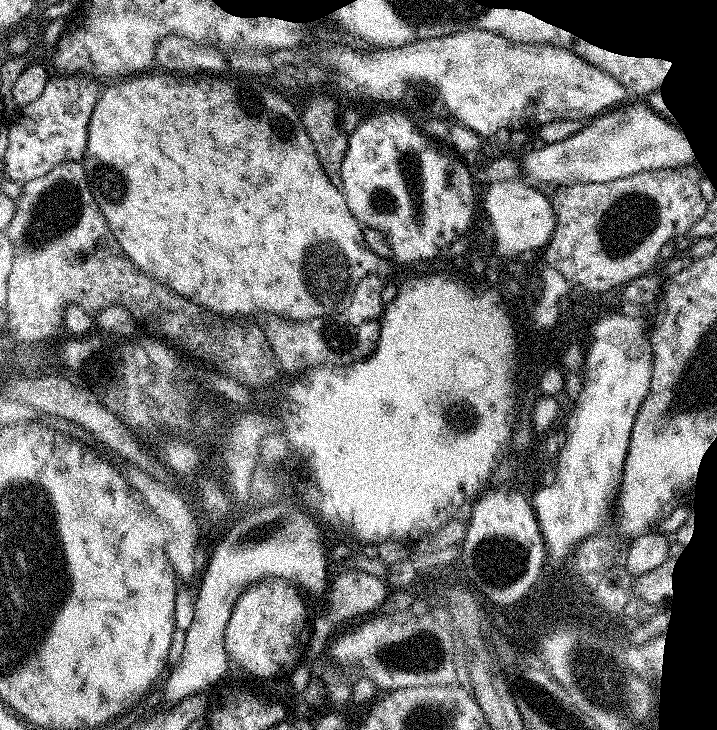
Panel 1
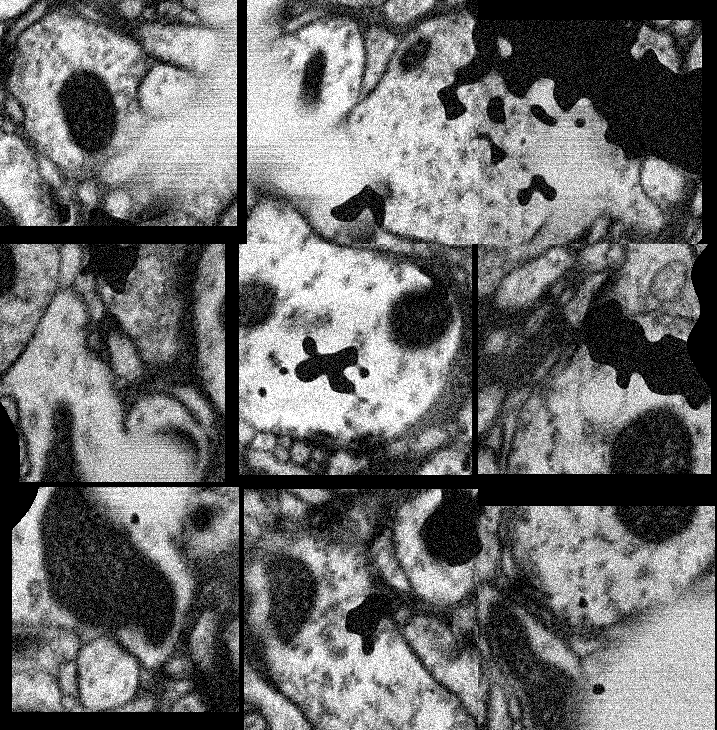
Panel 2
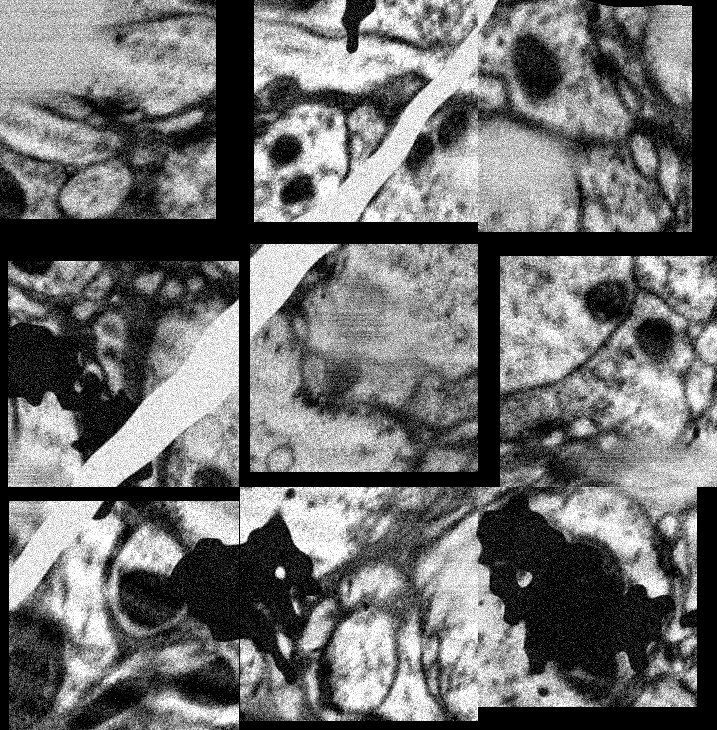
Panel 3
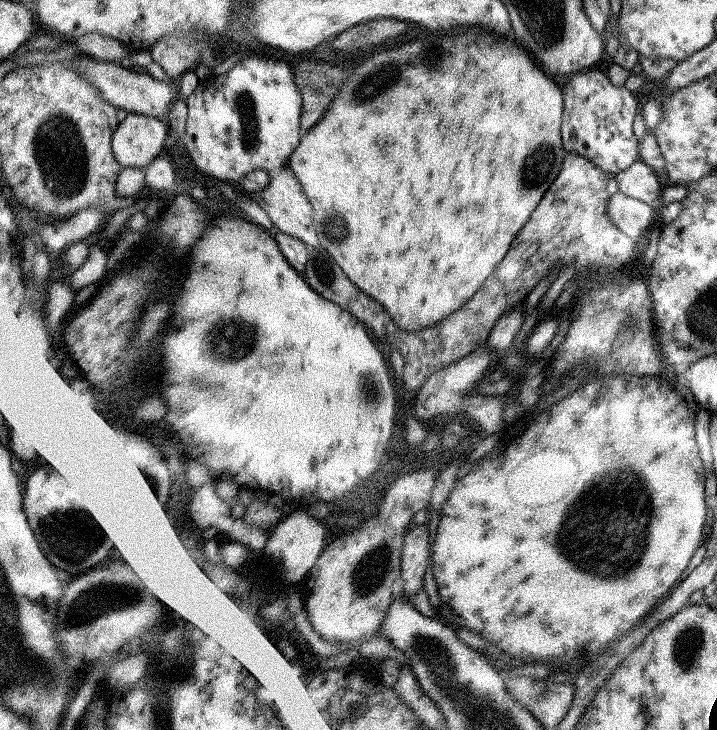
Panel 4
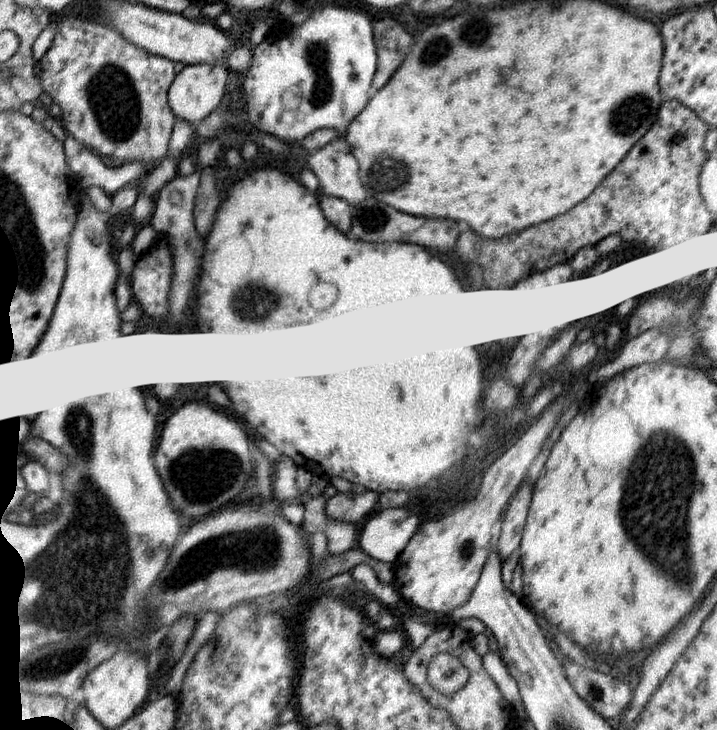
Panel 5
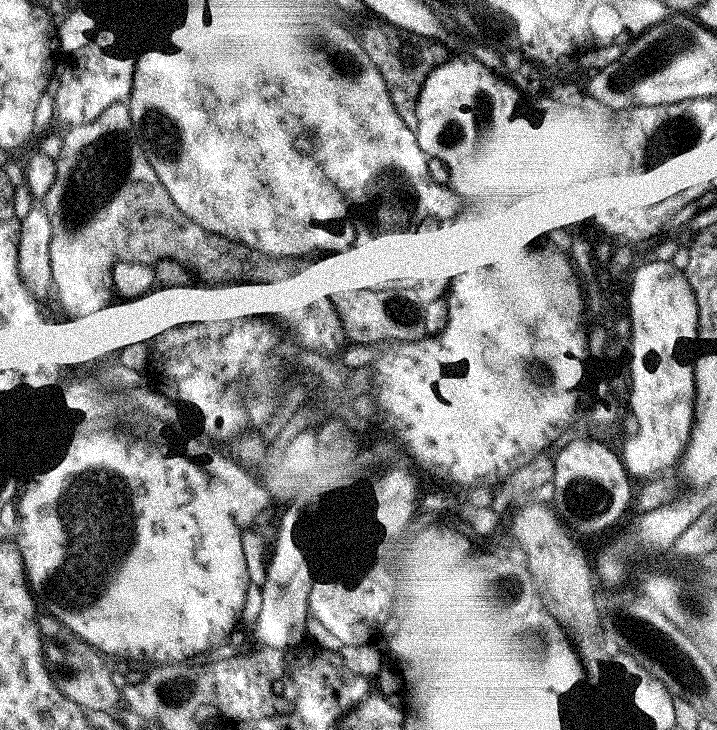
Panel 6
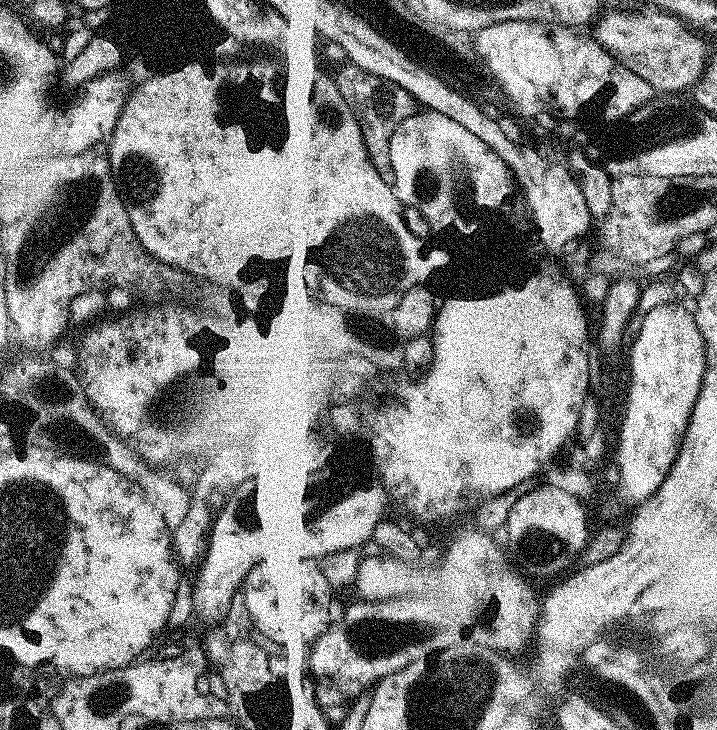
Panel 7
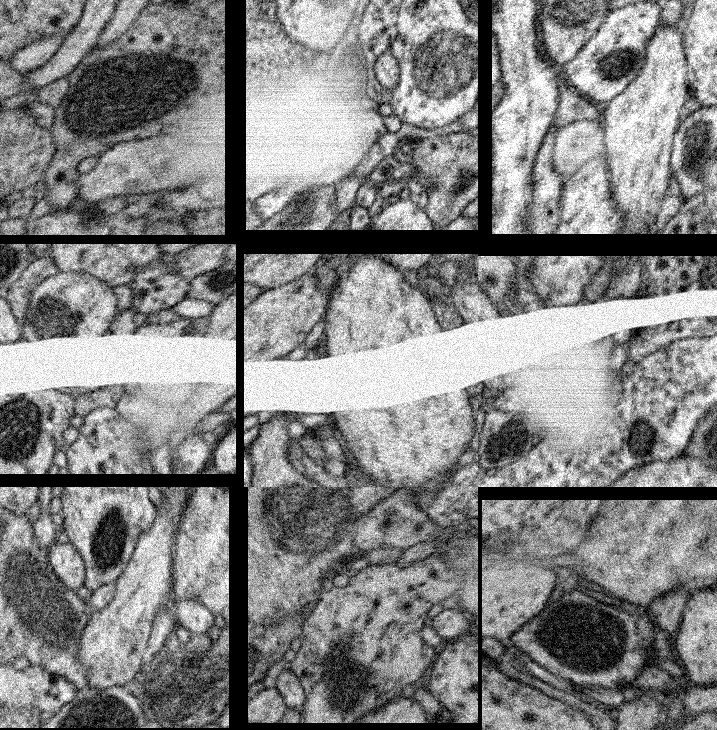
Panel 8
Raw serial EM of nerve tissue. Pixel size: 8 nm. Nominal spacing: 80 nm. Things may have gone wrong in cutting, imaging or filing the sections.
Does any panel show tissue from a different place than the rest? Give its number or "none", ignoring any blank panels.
8

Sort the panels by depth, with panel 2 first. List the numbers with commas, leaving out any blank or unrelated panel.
2, 4, 5, 3, 1, 6, 7

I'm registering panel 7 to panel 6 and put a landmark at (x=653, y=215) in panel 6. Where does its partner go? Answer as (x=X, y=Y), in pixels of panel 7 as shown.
(x=650, y=251)

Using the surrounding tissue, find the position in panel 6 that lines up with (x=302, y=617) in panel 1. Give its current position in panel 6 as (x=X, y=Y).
(x=383, y=580)

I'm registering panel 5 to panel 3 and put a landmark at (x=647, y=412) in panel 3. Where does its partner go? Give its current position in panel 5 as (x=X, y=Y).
(x=665, y=227)

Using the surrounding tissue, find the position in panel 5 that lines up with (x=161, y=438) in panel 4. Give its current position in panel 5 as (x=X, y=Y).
(x=237, y=420)

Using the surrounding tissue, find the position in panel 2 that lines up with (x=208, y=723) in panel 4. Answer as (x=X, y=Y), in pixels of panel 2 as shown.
(x=327, y=656)

